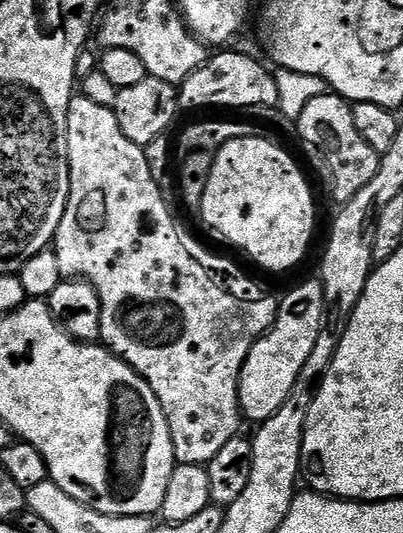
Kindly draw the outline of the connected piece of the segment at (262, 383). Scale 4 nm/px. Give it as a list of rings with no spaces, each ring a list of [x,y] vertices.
[[[322,279],[307,280],[299,284],[287,297],[279,300],[279,313],[275,325],[249,350],[239,379],[239,411],[254,422],[273,418],[291,396],[293,386],[301,374],[301,366],[313,346],[317,346],[317,334],[321,334],[327,316],[327,299],[323,293]]]

